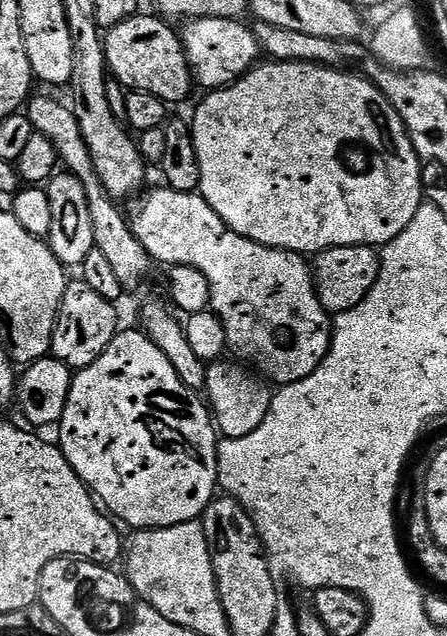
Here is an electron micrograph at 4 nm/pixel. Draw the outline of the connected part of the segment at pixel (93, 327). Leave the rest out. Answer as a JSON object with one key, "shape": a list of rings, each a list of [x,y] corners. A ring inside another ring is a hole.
{"shape":[[[82,280],[68,281],[65,296],[61,296],[59,315],[53,328],[50,357],[63,361],[72,371],[84,370],[109,344],[121,329],[116,303],[109,301],[105,296],[100,296],[89,288],[89,284]]]}

